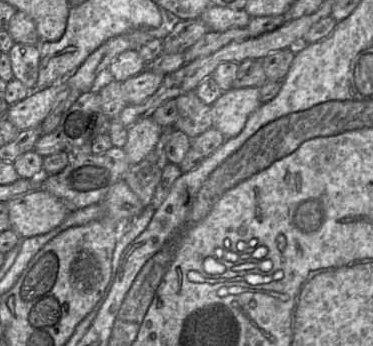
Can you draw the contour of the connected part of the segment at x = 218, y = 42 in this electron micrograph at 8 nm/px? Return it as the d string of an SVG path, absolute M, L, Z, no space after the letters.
M247 27L230 28L226 31L209 31L197 42L187 48L183 54L186 63L208 56L232 42L250 38Z

